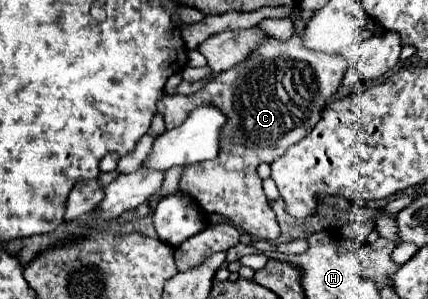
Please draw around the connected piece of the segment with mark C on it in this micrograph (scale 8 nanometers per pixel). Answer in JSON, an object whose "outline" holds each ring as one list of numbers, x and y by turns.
{"outline":[[299,31,287,43,269,37,243,63,219,73,215,81,207,83,195,95,165,95,157,109,167,129,179,127,201,101,203,105,217,107,227,117,219,137,219,155,213,161,187,165,179,189,195,197,207,213,231,219,249,235,267,241,277,239,277,217,263,193,257,167,261,163,273,163,291,143,301,141,315,127,327,99,339,89,345,71,347,61,343,57,303,49]]}

